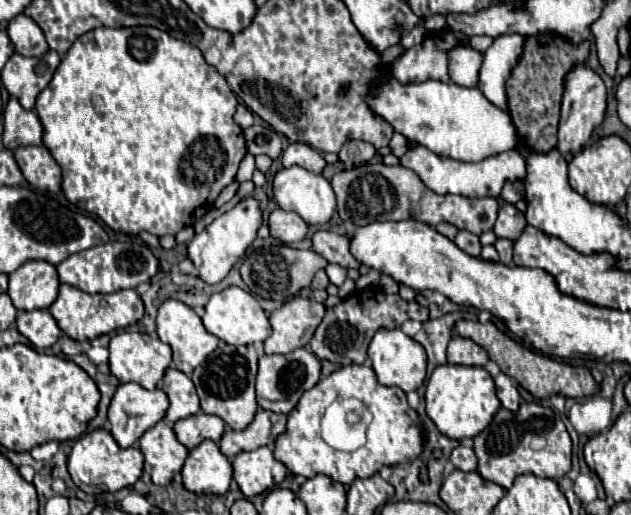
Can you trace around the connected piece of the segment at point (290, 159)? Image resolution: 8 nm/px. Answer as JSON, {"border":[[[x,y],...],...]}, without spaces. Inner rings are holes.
{"border":[[[291,143],[283,155],[283,167],[293,167],[293,165],[299,165],[307,171],[313,171],[313,173],[321,173],[323,167],[325,167],[325,161],[323,157],[307,143]]]}

